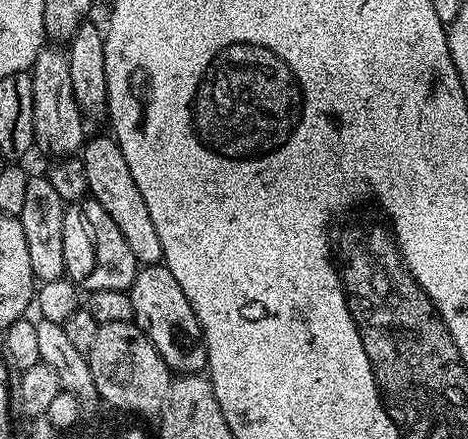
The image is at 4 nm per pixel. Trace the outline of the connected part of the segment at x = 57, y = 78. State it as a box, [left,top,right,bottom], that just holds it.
[29,46,88,158]

